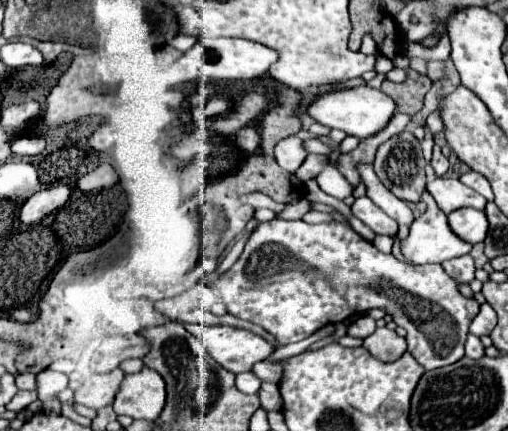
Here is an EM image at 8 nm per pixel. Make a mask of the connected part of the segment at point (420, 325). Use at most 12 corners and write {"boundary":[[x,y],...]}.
{"boundary":[[333,221],[259,223],[213,283],[279,345],[379,307],[427,371],[479,303]]}

